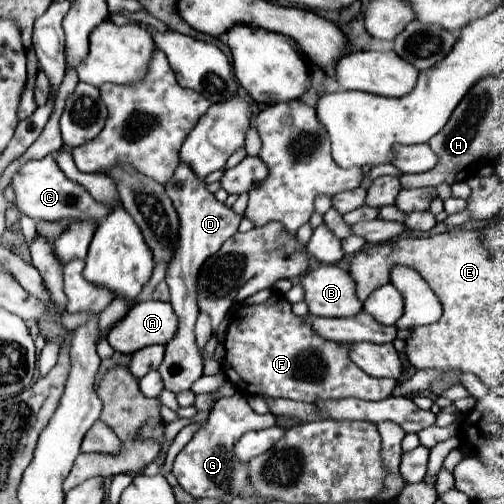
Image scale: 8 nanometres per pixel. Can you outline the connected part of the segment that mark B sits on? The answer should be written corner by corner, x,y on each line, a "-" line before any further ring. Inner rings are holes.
319,266
301,278
309,314
325,318
349,318
363,310
363,302
355,296
351,274
339,266

